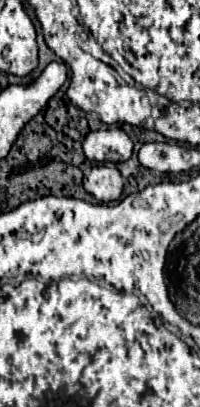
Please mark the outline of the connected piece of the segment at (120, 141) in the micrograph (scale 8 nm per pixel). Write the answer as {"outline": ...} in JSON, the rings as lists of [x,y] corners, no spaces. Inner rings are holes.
{"outline":[[[122,128],[90,132],[84,138],[84,154],[94,162],[124,162],[132,156],[134,142]]]}

